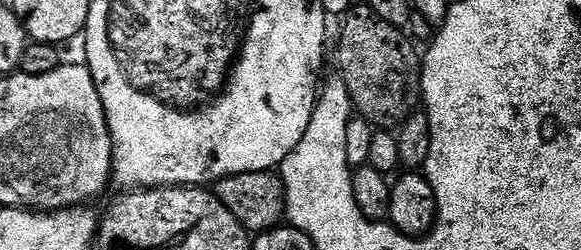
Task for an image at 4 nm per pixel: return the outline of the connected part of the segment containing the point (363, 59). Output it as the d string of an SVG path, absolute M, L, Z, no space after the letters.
M349 16L340 33L336 61L340 64L339 80L348 89L355 112L376 127L396 127L413 112L420 93L421 58L401 30L377 17Z

